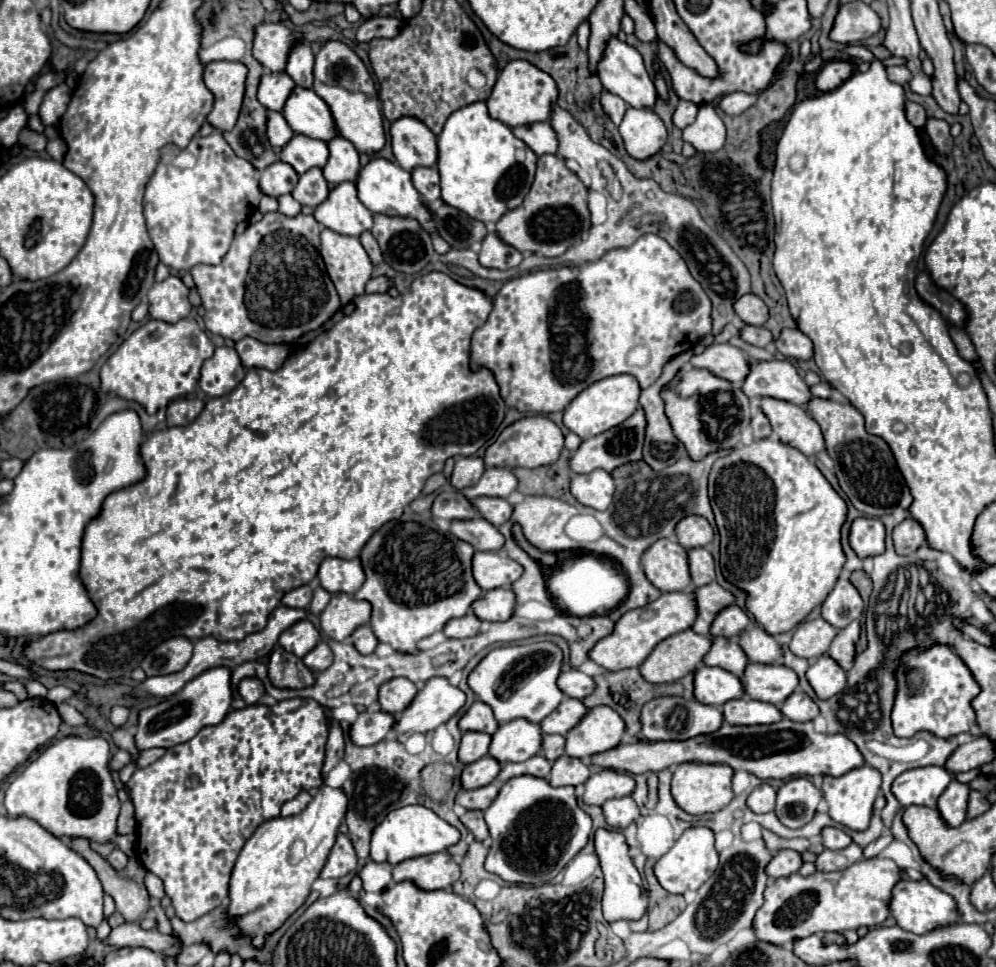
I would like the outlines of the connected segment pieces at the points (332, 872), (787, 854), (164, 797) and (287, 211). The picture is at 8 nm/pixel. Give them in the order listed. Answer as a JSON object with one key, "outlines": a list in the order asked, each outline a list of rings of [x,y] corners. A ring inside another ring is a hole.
{"outlines":[[[[338,834],[336,844],[332,846],[328,860],[320,872],[320,878],[338,880],[338,878],[346,876],[350,870],[354,870],[356,864],[358,864],[358,858],[356,858],[356,852],[354,852],[350,838],[346,834]]],[[[780,850],[772,862],[766,868],[766,874],[770,878],[782,878],[782,876],[790,876],[794,872],[798,872],[802,868],[802,858],[796,850]]],[[[292,698],[292,700],[280,700],[274,706],[264,706],[264,704],[254,704],[242,710],[230,710],[228,716],[216,724],[216,726],[206,726],[202,728],[190,742],[172,746],[166,750],[166,754],[146,766],[146,768],[136,768],[132,778],[126,782],[126,788],[130,790],[130,800],[136,810],[136,822],[138,822],[138,846],[136,854],[146,870],[156,874],[166,888],[166,894],[172,898],[172,906],[176,908],[176,916],[182,918],[184,922],[192,922],[216,906],[222,904],[222,900],[228,896],[228,882],[230,882],[230,870],[234,868],[234,862],[238,858],[238,850],[242,850],[242,842],[254,834],[254,830],[266,822],[266,818],[276,818],[280,816],[280,808],[286,800],[292,800],[298,792],[302,790],[316,790],[318,786],[324,784],[322,778],[322,766],[324,766],[324,748],[326,748],[326,738],[328,738],[328,724],[326,724],[326,712],[318,702],[310,698]]],[[[284,194],[282,198],[278,198],[278,212],[282,212],[284,216],[298,216],[300,214],[300,204],[290,196],[290,194]]]]}

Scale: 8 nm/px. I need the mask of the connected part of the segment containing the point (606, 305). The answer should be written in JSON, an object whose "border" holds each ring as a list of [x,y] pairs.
{"border":[[[644,234],[640,236],[632,246],[628,248],[616,248],[610,250],[608,254],[604,254],[600,260],[596,262],[586,262],[584,266],[562,266],[562,268],[548,268],[548,270],[534,270],[528,272],[524,276],[512,278],[508,280],[502,290],[494,296],[494,308],[488,316],[488,320],[484,322],[484,326],[480,326],[474,334],[472,334],[472,368],[480,368],[486,366],[494,372],[496,382],[500,386],[500,394],[506,400],[506,404],[510,408],[516,408],[520,412],[538,412],[538,414],[550,414],[550,412],[558,412],[564,410],[582,390],[586,390],[590,384],[608,378],[608,376],[616,376],[616,374],[632,374],[638,378],[640,388],[646,388],[650,384],[654,384],[660,374],[662,368],[666,366],[666,362],[670,362],[674,356],[692,350],[706,334],[712,332],[712,302],[708,298],[708,294],[702,290],[700,282],[694,280],[694,276],[690,274],[686,260],[658,234]]]}

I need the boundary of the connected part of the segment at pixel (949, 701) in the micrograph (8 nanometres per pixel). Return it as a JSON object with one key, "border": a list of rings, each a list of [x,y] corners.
{"border":[[[934,644],[928,650],[908,652],[900,660],[896,678],[898,694],[892,710],[892,728],[896,736],[908,738],[920,730],[930,730],[936,736],[948,738],[966,732],[968,724],[976,722],[970,702],[980,692],[980,686],[950,646]]]}

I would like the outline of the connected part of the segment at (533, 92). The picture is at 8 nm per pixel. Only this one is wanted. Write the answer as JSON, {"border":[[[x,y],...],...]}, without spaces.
{"border":[[[512,60],[500,72],[498,82],[496,82],[486,106],[488,106],[488,112],[492,118],[508,124],[510,128],[516,128],[516,126],[550,120],[550,110],[556,104],[556,100],[558,100],[558,88],[550,74],[536,68],[528,60]]]}

